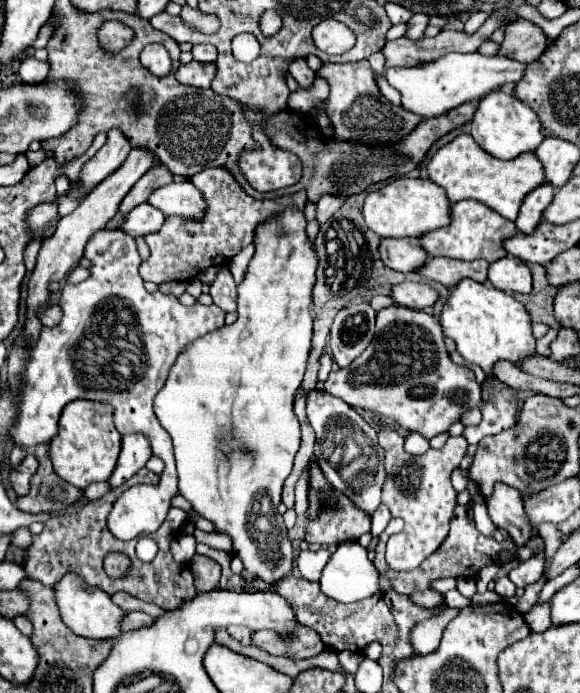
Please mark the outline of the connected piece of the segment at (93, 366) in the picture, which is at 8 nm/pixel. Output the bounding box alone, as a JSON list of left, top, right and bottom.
[6,230,224,540]

